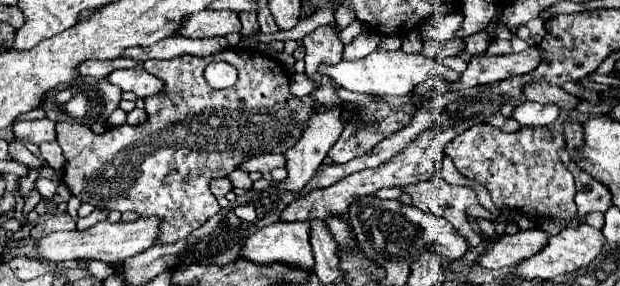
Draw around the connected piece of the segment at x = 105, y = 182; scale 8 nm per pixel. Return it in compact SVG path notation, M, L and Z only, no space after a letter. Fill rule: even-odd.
M229 47L229 49L223 49L221 53L215 53L213 57L189 57L189 55L185 55L185 57L173 57L173 59L167 59L167 61L149 59L149 61L143 63L143 69L149 71L151 75L157 75L157 77L163 81L163 91L145 99L145 111L147 111L149 119L147 119L143 125L137 125L137 127L131 127L131 125L111 127L111 129L107 129L103 135L95 135L95 133L91 133L91 129L89 129L87 125L81 125L81 123L75 123L75 121L73 121L73 123L57 123L57 125L55 125L55 131L57 131L57 143L61 145L63 155L65 155L65 159L67 159L67 165L65 165L65 169L63 169L63 183L69 187L69 191L71 191L75 197L79 197L83 203L91 203L93 207L103 207L103 209L121 211L121 213L125 213L125 211L137 211L141 217L149 217L149 215L161 217L161 237L157 239L157 243L173 243L173 241L185 239L193 229L201 227L209 217L213 217L221 207L219 207L217 199L213 197L213 193L209 191L209 181L215 179L215 177L225 177L225 175L229 175L235 165L239 165L241 161L245 161L245 159L249 159L249 157L263 155L263 153L285 153L287 149L291 149L291 147L299 141L299 137L303 135L303 131L305 131L305 127L307 127L307 121L309 121L309 117L311 117L311 113L313 113L313 109L315 109L315 101L313 101L311 97L305 97L305 99L293 97L293 99L291 99L287 69L285 69L279 61L275 61L275 59L271 59L271 57L267 57L267 55L263 55L263 53L257 51L257 49L233 49L233 47ZM211 61L227 61L229 65L233 65L233 67L237 69L239 79L237 79L237 83L235 83L231 89L221 89L221 91L217 91L217 89L213 89L213 87L207 85L207 81L205 81L205 77L203 77L203 71L205 71L205 67L207 67Z

